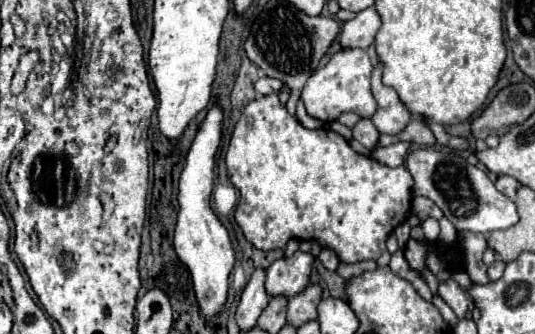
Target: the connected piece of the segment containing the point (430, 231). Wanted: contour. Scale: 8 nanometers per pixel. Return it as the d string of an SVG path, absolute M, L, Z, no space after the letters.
M428 218L428 220L424 220L424 222L422 222L422 230L424 230L424 236L426 236L426 240L434 242L434 240L438 238L438 234L440 234L438 220L434 220L434 218Z

